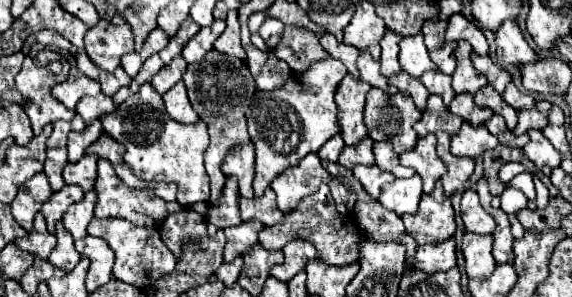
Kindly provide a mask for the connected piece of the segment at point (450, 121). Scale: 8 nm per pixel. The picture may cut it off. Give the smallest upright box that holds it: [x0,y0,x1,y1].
[415,95,463,137]

